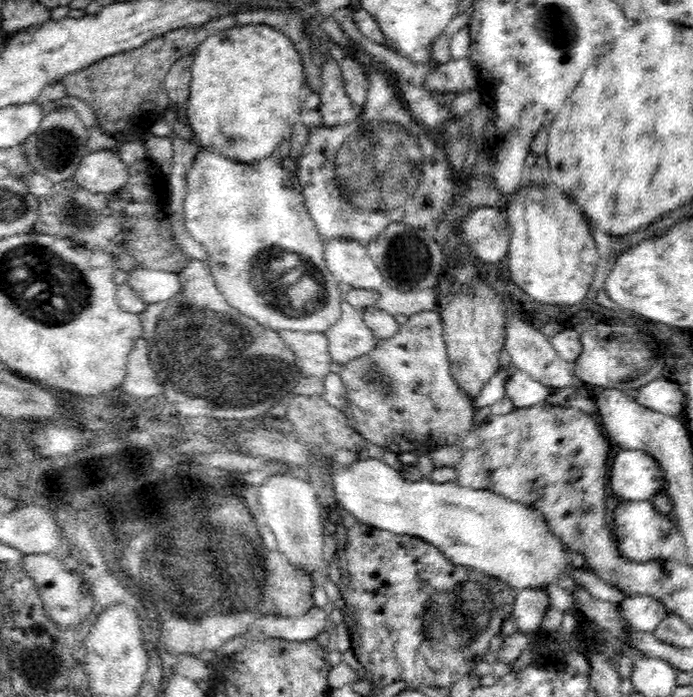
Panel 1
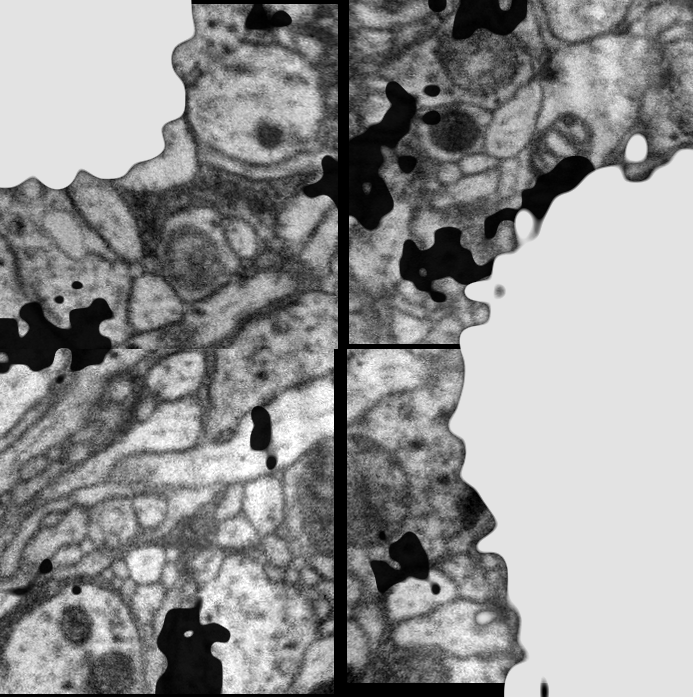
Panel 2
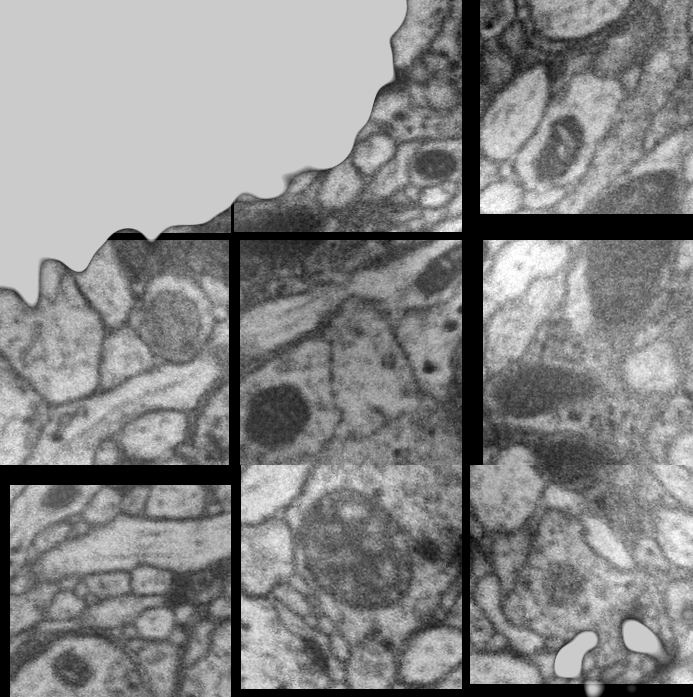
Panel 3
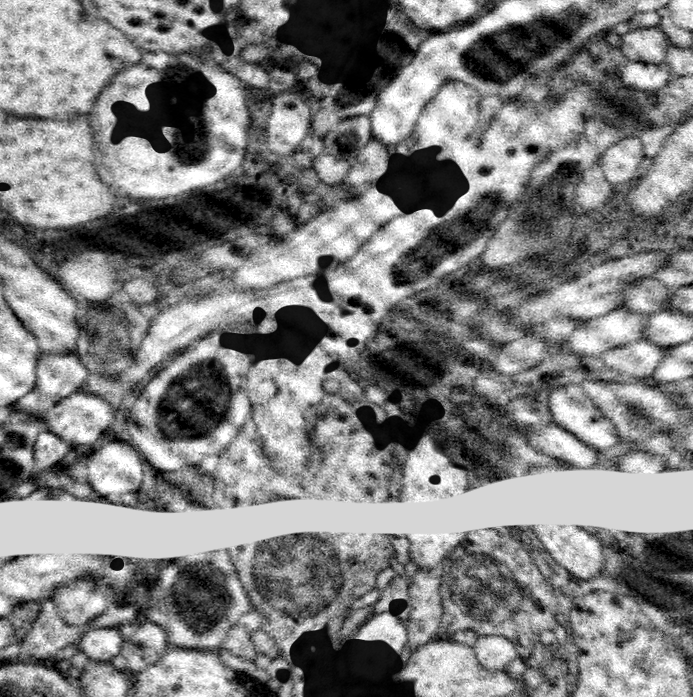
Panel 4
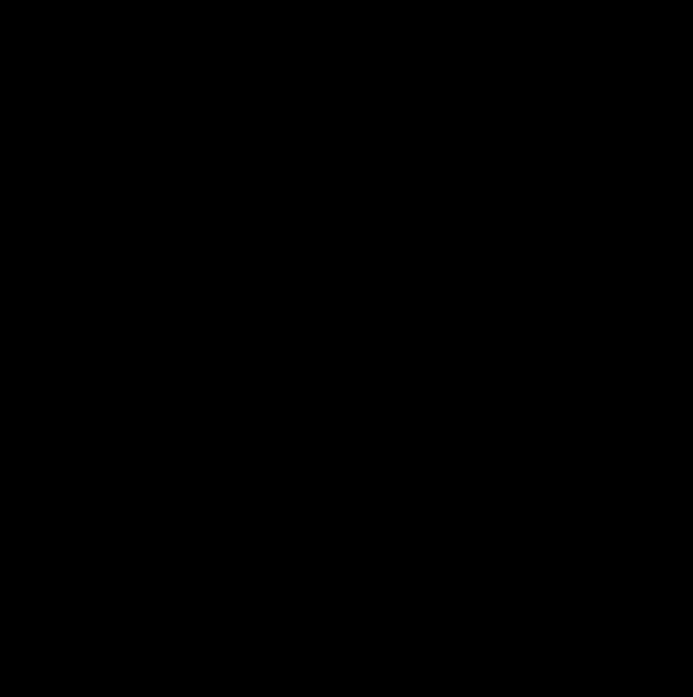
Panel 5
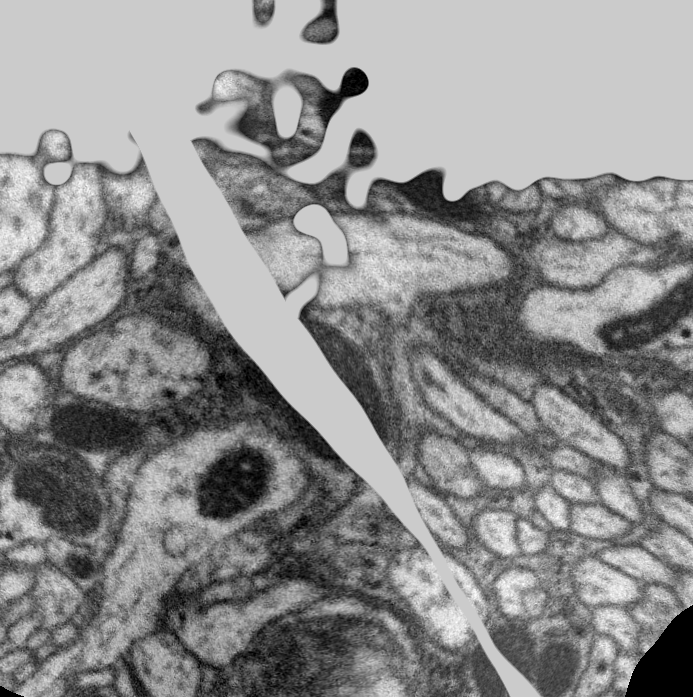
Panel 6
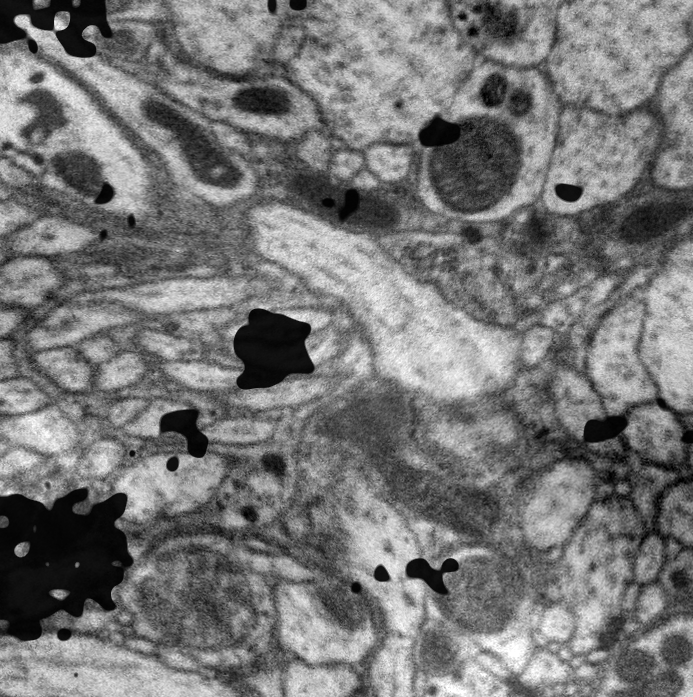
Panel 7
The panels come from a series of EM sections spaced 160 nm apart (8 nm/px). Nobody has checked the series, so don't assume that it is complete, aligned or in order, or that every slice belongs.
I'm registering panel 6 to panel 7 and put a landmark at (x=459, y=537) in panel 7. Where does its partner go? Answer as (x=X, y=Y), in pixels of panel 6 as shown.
(x=85, y=455)

